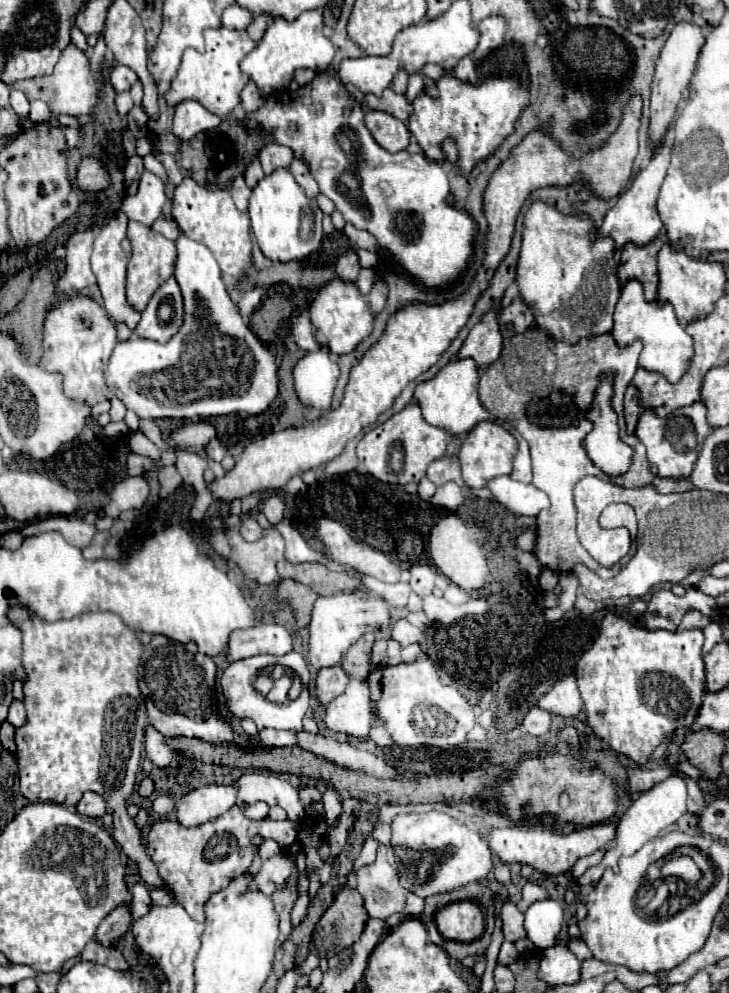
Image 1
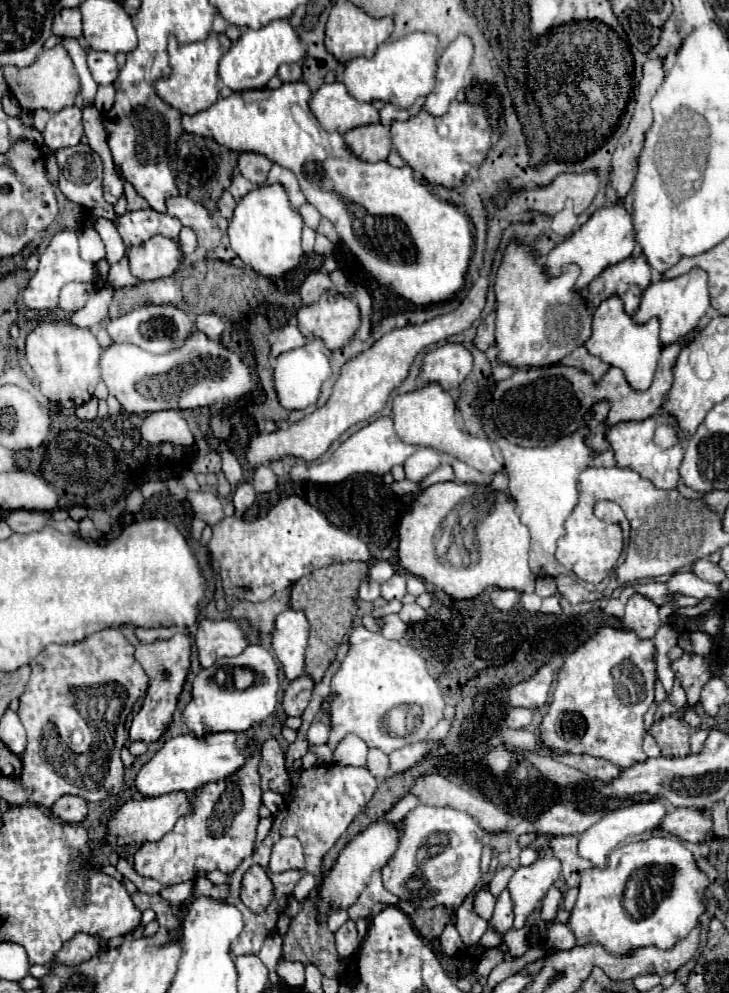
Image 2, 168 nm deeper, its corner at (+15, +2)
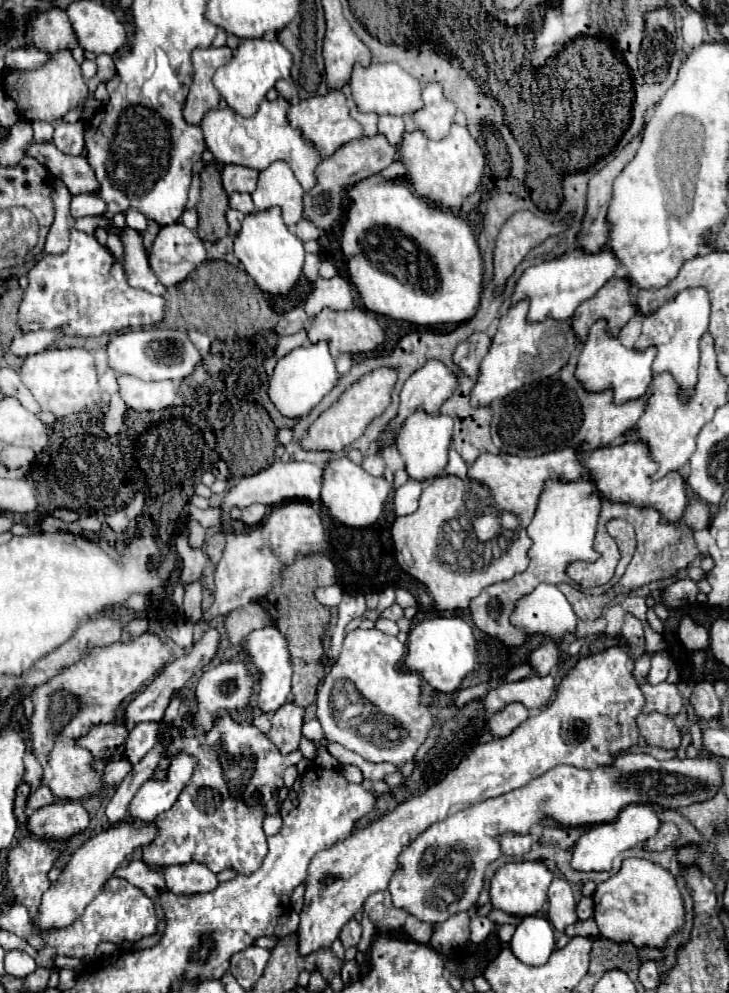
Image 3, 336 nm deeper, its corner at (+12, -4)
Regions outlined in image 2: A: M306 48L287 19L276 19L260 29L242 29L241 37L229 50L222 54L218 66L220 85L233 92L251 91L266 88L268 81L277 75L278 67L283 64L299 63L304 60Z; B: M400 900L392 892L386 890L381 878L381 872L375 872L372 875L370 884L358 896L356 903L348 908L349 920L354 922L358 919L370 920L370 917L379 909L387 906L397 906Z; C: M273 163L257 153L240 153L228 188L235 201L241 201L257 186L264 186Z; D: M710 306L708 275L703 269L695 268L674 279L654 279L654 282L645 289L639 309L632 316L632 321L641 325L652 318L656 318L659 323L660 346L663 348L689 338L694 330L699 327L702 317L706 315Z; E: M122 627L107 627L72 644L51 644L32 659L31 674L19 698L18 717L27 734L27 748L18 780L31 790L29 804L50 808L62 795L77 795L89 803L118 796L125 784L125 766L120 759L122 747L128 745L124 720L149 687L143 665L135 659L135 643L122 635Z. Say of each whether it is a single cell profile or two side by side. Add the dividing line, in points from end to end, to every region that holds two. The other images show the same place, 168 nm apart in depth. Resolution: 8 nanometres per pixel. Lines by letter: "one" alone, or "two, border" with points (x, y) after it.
A: one
B: one
C: two, border (236, 172), (245, 177), (255, 187)
D: one
E: one

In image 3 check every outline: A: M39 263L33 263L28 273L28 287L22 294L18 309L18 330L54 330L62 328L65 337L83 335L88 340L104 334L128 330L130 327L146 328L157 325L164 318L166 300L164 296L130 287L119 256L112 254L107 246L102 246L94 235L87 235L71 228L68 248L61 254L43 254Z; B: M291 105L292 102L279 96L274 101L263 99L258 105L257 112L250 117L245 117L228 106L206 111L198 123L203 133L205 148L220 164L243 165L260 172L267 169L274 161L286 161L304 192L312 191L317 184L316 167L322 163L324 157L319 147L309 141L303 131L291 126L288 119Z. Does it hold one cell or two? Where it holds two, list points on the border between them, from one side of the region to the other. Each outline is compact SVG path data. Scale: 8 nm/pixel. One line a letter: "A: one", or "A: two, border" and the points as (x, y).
A: one
B: one

